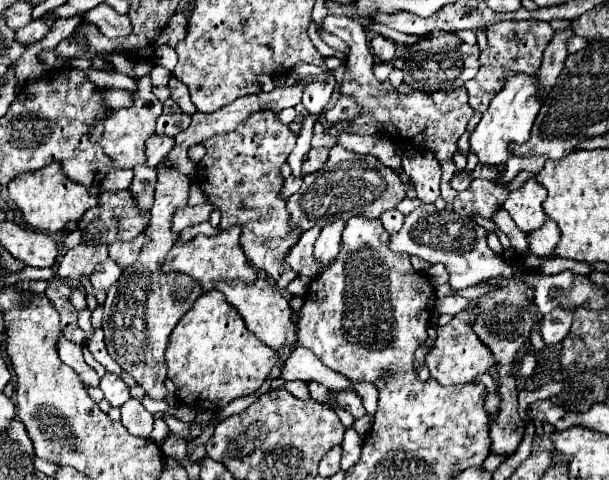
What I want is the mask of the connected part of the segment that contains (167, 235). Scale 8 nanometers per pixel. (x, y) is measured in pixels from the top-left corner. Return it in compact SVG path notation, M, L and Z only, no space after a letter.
M158 172L154 192L154 206L150 210L150 226L146 228L148 242L142 246L138 260L124 270L124 274L106 292L104 302L104 342L108 354L130 374L154 400L166 398L166 344L178 320L194 306L202 294L202 286L194 278L180 272L164 272L162 262L176 244L178 234L172 232L172 214L188 204L188 176L178 172Z

